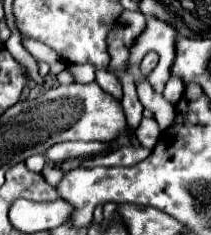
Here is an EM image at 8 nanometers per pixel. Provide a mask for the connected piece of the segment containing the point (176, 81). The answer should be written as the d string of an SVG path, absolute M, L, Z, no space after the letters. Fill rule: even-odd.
M171 77L169 81L167 81L167 85L165 85L165 89L163 89L163 97L169 101L169 103L177 103L179 101L179 97L183 95L183 91L185 91L185 85L183 85L183 81L179 79L179 77Z

